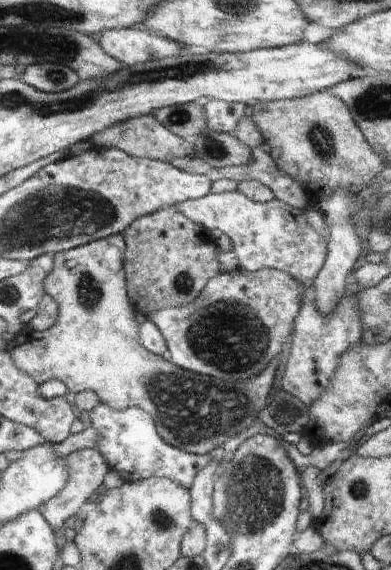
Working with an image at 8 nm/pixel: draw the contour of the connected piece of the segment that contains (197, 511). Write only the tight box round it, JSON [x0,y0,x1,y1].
[189,447,223,525]

